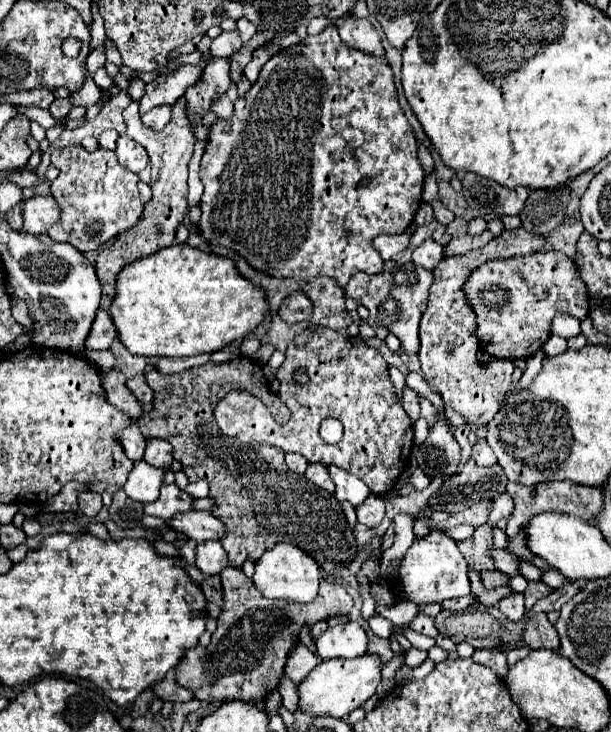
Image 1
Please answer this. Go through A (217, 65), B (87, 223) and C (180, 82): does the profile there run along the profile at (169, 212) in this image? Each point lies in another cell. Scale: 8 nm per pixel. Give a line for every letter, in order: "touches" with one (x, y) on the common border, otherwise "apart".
A: touches (187, 112)
B: touches (132, 227)
C: touches (137, 108)

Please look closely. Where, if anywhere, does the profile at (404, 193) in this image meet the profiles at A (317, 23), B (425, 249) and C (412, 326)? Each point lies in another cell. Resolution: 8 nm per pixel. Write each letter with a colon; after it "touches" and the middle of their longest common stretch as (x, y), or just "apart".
A: touches (321, 30)
B: apart
C: touches (362, 272)

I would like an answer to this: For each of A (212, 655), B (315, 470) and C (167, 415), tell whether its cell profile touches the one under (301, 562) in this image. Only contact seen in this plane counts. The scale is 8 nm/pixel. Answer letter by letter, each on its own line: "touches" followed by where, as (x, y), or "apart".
A: touches (305, 602)
B: apart
C: touches (298, 548)

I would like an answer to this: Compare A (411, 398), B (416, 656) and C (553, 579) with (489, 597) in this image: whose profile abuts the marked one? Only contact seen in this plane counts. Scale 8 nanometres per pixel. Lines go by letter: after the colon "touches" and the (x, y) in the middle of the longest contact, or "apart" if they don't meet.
A: apart
B: apart
C: apart

